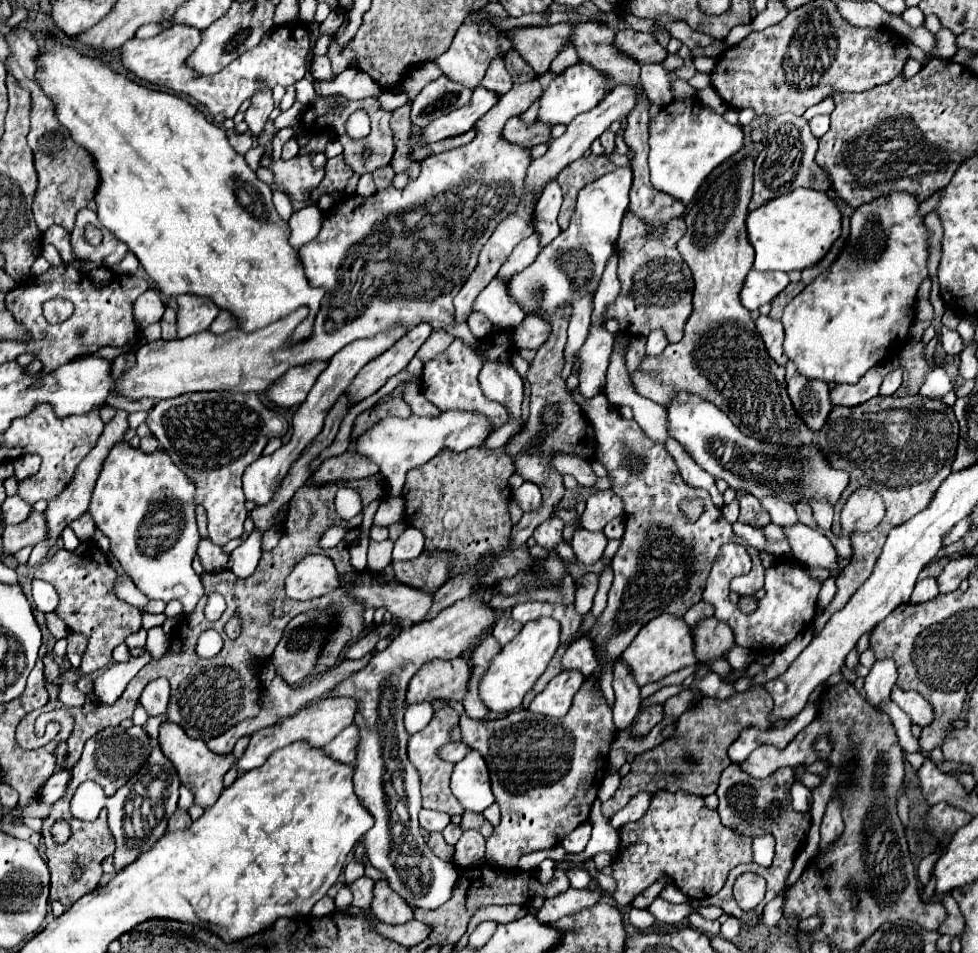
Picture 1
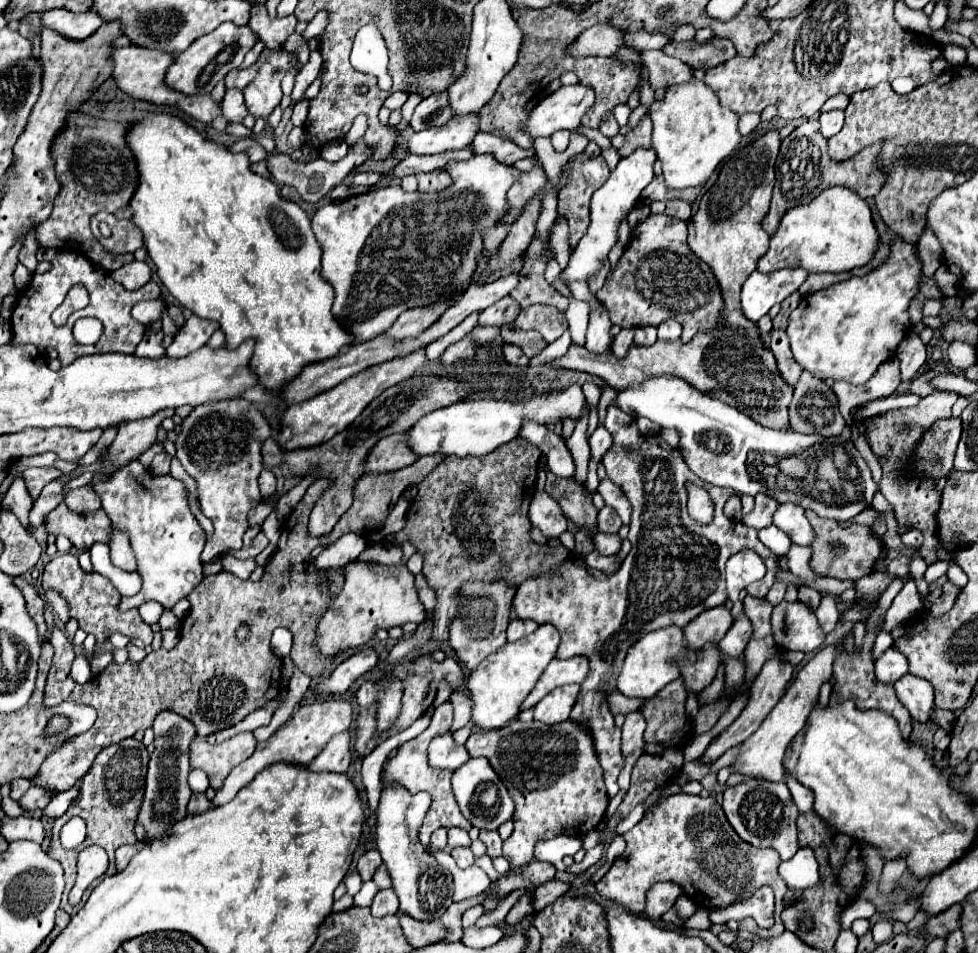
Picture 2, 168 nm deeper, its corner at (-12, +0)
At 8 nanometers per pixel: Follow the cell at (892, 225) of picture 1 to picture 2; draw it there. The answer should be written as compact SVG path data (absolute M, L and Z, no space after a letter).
M896 238L890 250L888 262L872 270L868 276L864 278L852 276L846 282L832 284L830 288L804 296L798 308L790 314L788 328L786 328L796 362L820 380L832 378L832 380L846 380L850 384L866 384L874 376L876 368L896 354L898 344L908 334L908 328L910 328L908 304L912 296L918 292L918 284L922 276L920 268L922 264L920 264L916 246L910 246L900 238Z

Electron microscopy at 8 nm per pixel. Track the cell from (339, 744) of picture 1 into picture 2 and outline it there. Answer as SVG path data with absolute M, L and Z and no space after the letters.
M340 732L322 748L322 752L306 768L312 770L312 772L336 772L336 774L342 774L342 772L348 770L350 762L352 762L350 734Z

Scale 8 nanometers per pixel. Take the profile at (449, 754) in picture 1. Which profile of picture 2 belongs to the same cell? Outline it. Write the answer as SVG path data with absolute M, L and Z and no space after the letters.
M451 732L435 737L428 746L428 764L434 768L456 770L468 760L470 756L466 754L466 748L454 742Z

